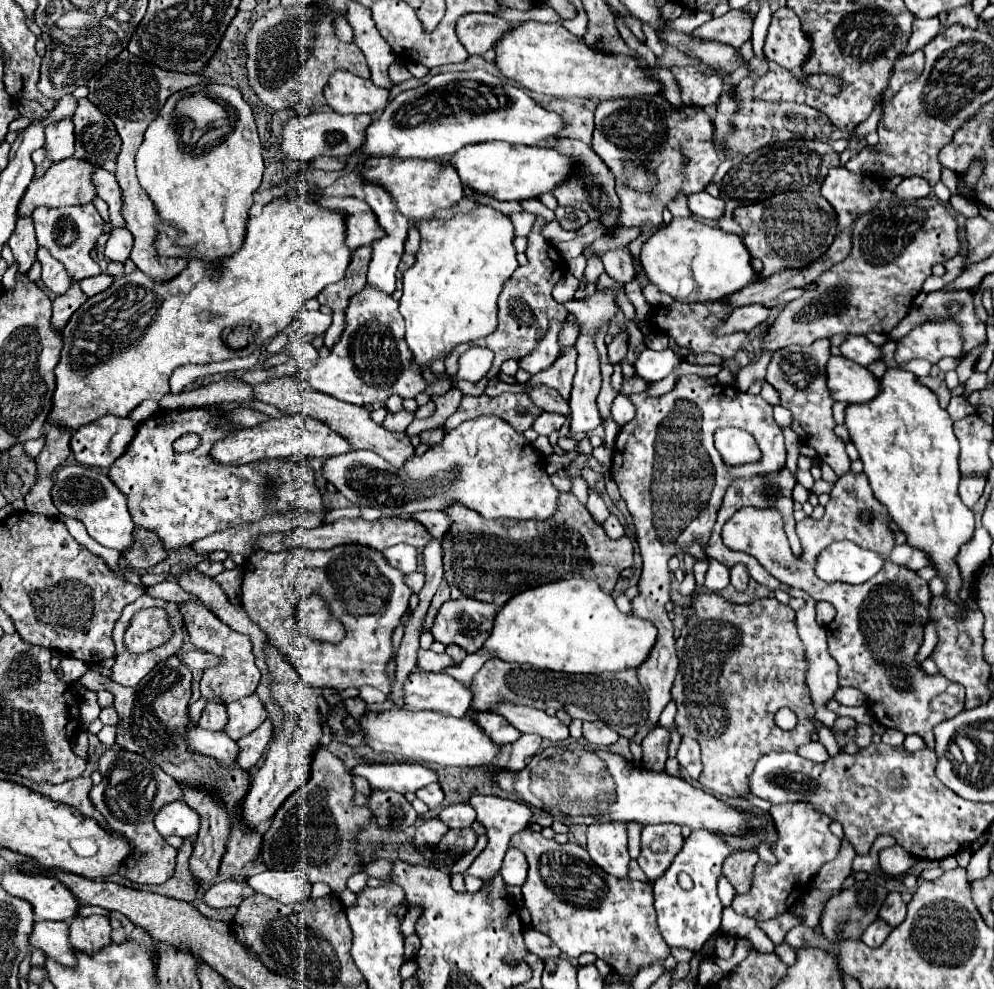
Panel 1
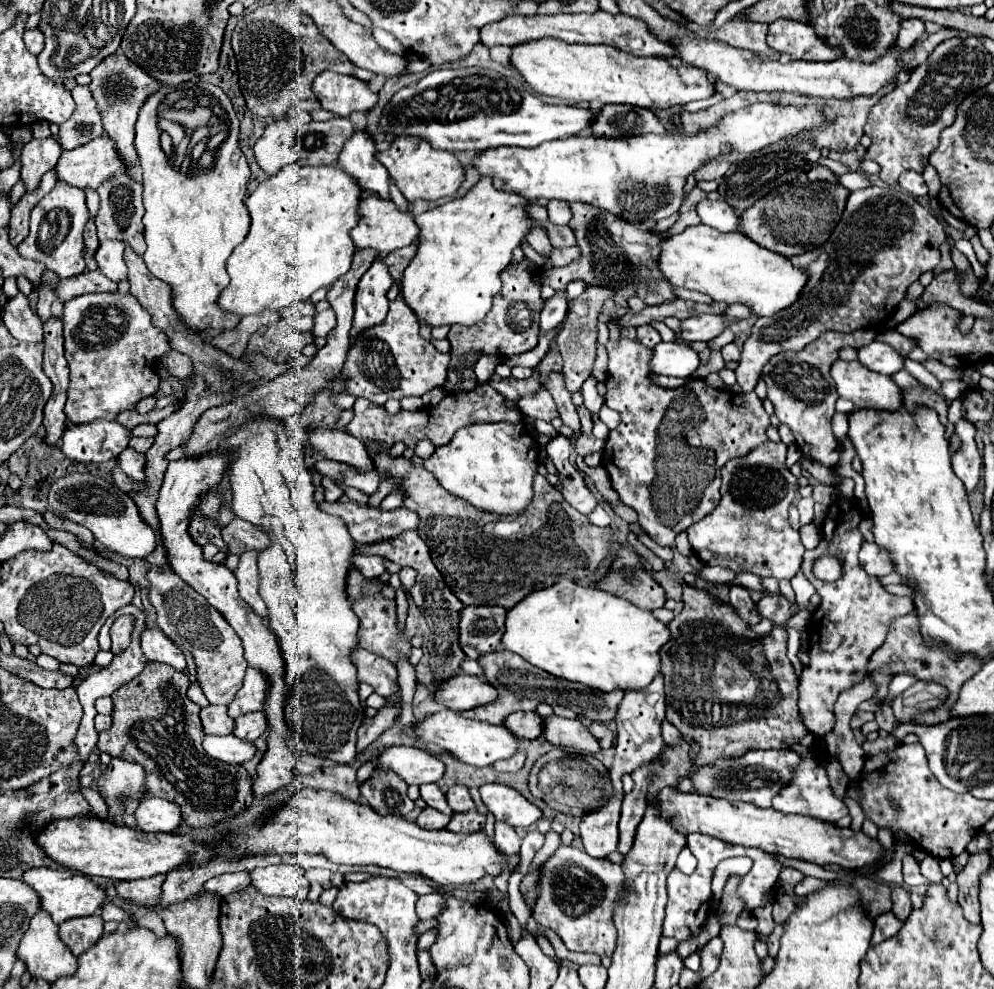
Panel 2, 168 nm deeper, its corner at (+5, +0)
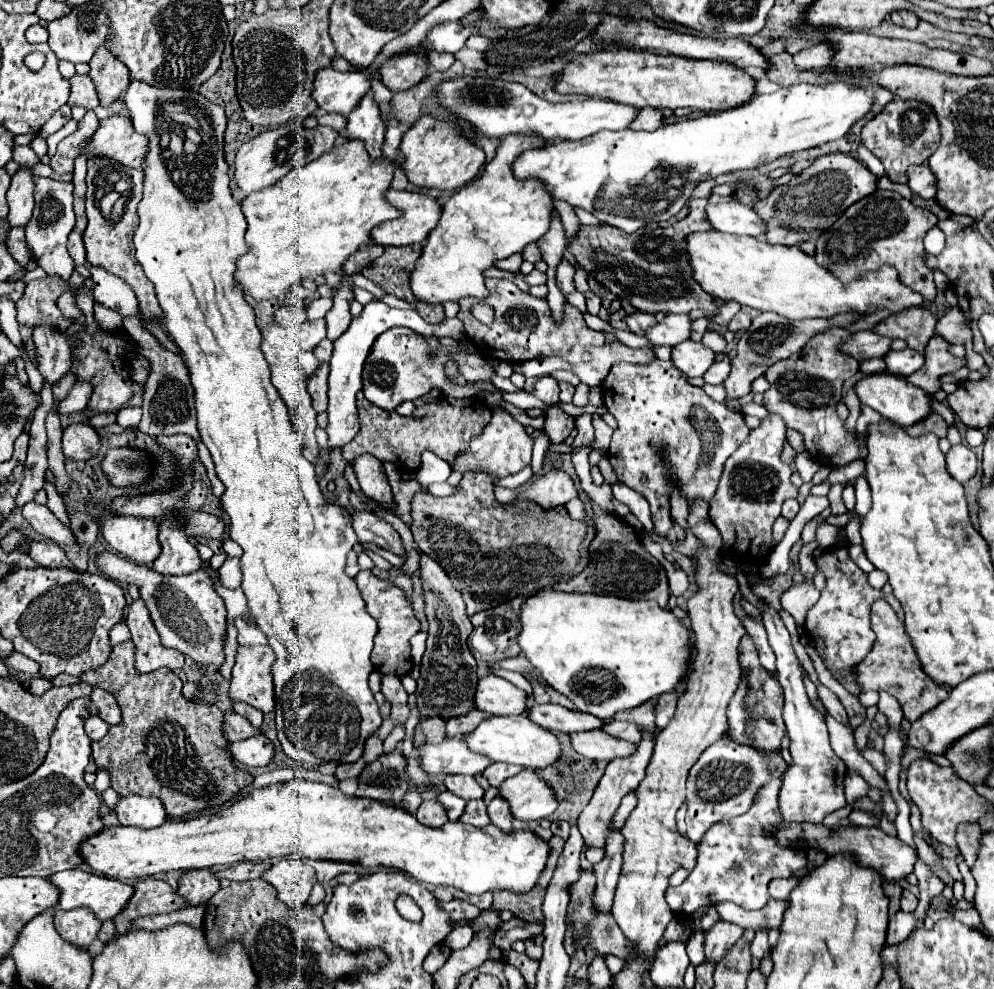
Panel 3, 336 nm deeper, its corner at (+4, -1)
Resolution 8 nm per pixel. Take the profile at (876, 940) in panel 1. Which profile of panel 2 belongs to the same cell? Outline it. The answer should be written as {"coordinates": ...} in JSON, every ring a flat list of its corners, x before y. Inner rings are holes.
{"coordinates":[[890,911,874,919,874,935,872,935,872,945,878,945,890,937,894,937,904,923]]}

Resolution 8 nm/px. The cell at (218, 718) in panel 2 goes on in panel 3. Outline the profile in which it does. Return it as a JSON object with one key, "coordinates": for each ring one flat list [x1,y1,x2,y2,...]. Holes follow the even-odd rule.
{"coordinates":[[229,710,223,716,223,734,229,742,237,742,237,740,251,738,255,734,261,734,261,730,253,728,251,724,247,724,247,720,243,720,243,716]]}

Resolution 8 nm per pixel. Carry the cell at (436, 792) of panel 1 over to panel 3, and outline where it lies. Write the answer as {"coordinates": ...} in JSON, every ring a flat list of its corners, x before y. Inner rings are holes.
{"coordinates":[[439,792,437,794,437,800,443,804,443,808,447,810,447,816,449,816,449,820,451,822,457,822,459,820,459,816,463,814,463,810,465,810,465,800,461,800,461,798,457,798,455,794,451,794,451,792]]}

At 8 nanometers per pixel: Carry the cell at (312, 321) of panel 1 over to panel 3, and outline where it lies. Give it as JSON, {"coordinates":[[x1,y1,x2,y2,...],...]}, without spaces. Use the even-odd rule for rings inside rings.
{"coordinates":[[347,286,347,290,339,290,333,296,333,308,325,316,329,340,337,340,343,334,343,330,347,330,347,326,351,324,351,314,349,314,349,300,351,298,353,298,353,292,349,286]]}

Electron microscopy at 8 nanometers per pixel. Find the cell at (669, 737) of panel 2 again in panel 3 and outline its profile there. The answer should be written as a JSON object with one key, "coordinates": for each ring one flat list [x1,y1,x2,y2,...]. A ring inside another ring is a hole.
{"coordinates":[[667,692,667,694,659,696,659,704,657,704,657,710,655,710,655,714,657,714,655,724,657,724,659,730,663,730,669,724,669,720,673,718,675,706,677,706,677,700,675,700,673,692]]}

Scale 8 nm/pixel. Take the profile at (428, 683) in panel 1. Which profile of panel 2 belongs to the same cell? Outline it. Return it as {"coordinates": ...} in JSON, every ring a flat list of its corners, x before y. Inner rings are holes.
{"coordinates":[[458,675,452,677,450,683,442,683,442,691,438,691,438,695,432,697,452,711,464,711,496,701,498,689,484,677]]}

